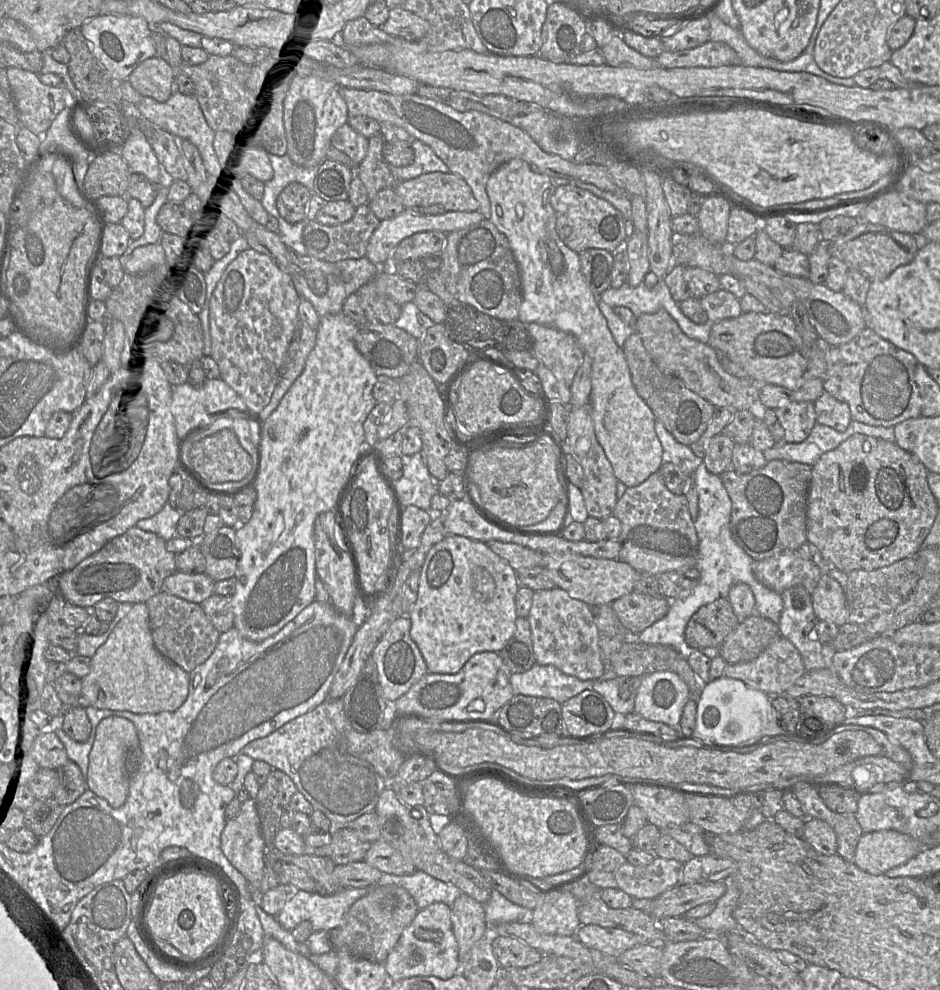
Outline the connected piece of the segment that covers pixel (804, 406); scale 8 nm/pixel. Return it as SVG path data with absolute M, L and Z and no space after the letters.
M790 402L779 406L776 415L784 429L784 442L801 443L805 441L816 424L813 402Z

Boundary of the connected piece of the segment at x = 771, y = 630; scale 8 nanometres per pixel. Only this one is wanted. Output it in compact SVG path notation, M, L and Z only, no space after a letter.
M753 614L739 624L719 646L720 656L727 664L751 661L757 658L779 634L778 625Z

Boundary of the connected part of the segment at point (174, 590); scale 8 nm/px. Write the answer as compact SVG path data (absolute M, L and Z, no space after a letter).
M176 570L164 580L162 591L201 604L214 594L215 583L206 573L187 574Z

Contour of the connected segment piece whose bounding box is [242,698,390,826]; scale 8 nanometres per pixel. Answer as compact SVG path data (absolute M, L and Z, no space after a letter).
M327 698L314 709L287 722L268 736L249 742L242 749L242 753L283 771L312 804L314 810L325 814L334 826L346 826L361 815L375 811L381 793L390 785L368 762L345 751L345 732L349 729L353 728L345 715L342 698Z

